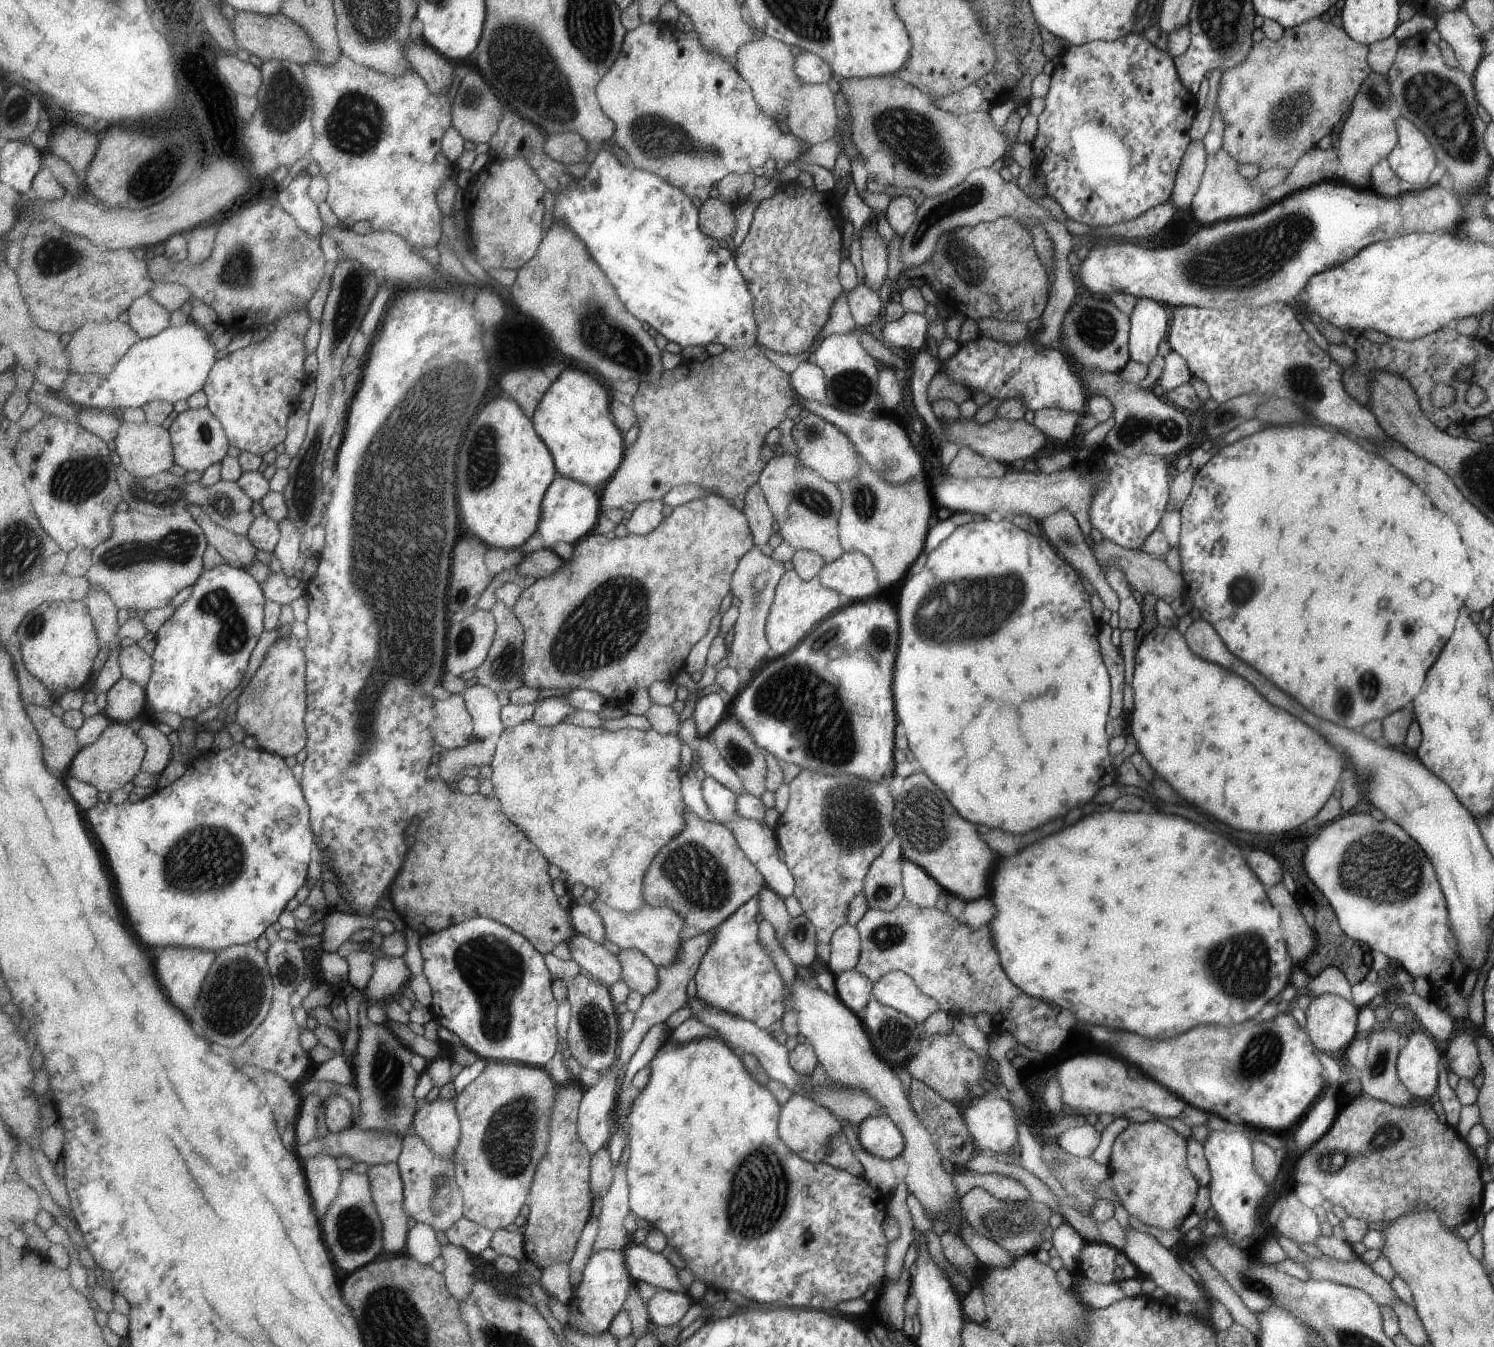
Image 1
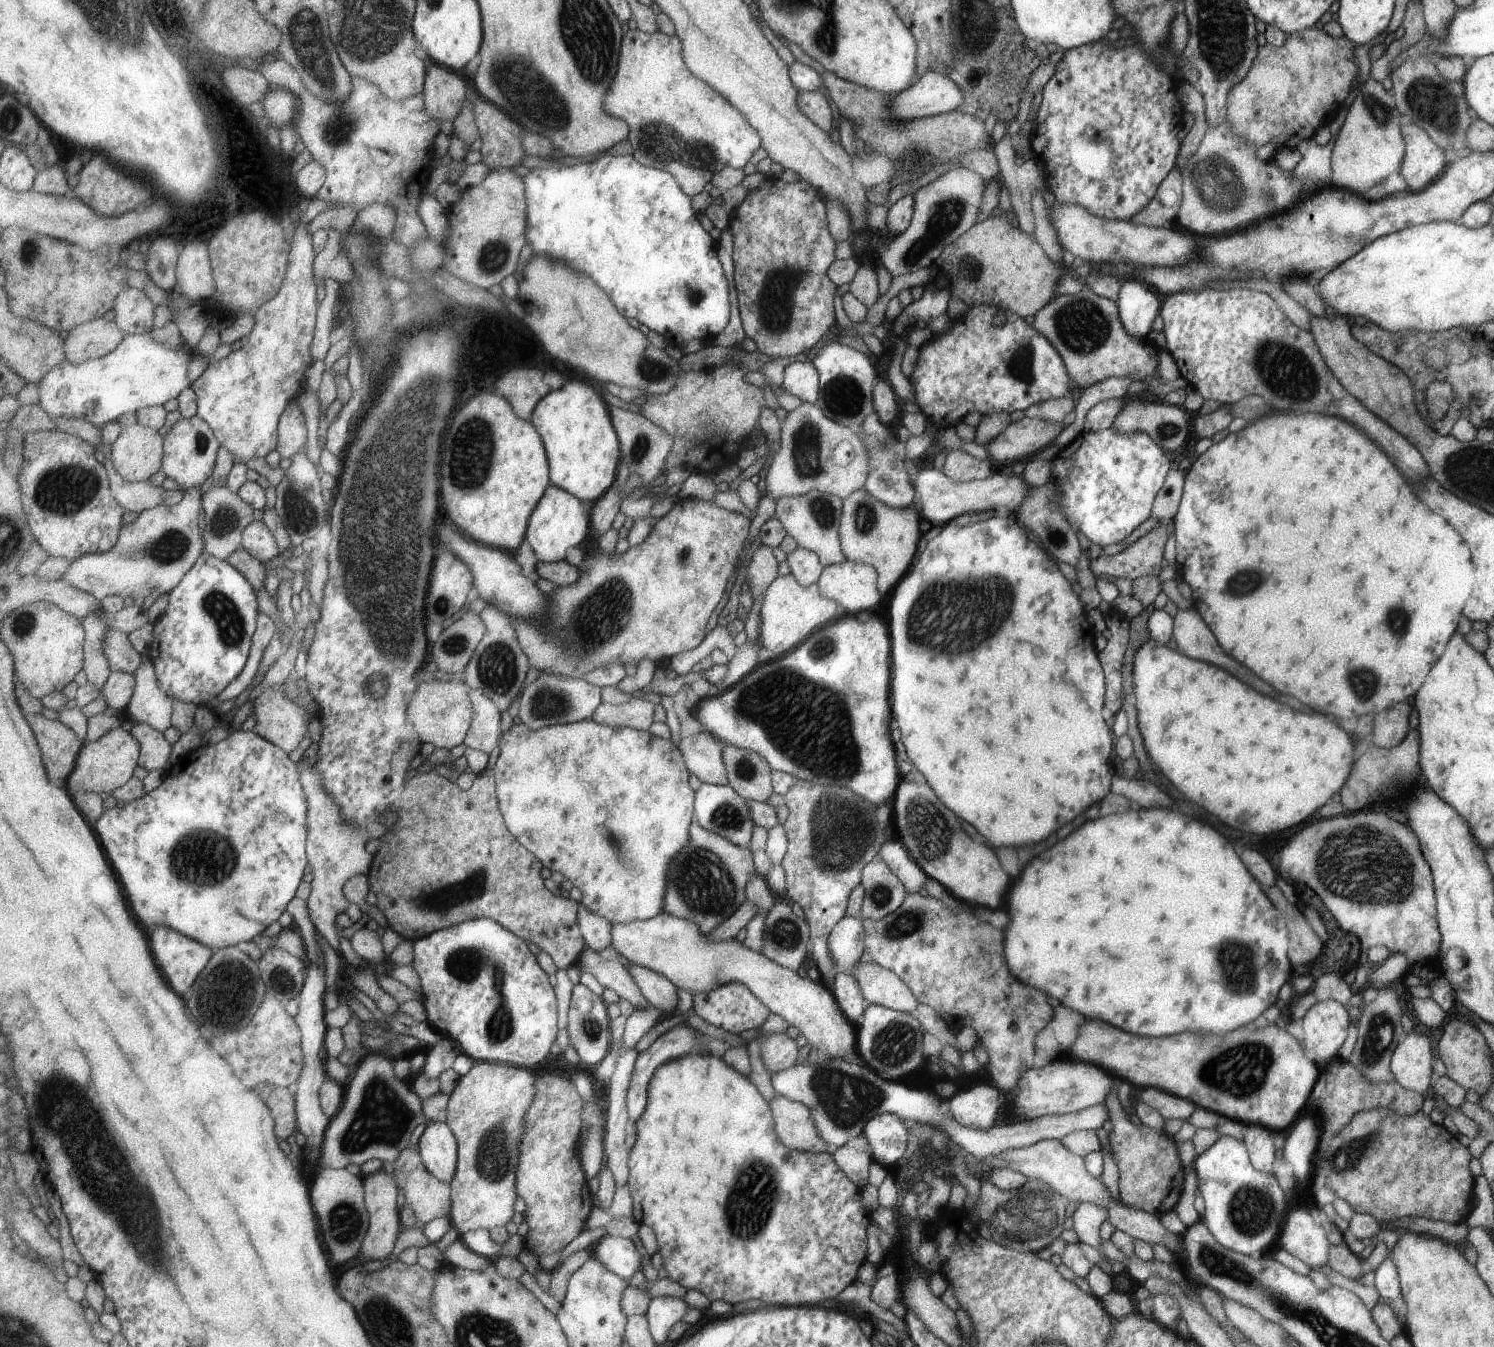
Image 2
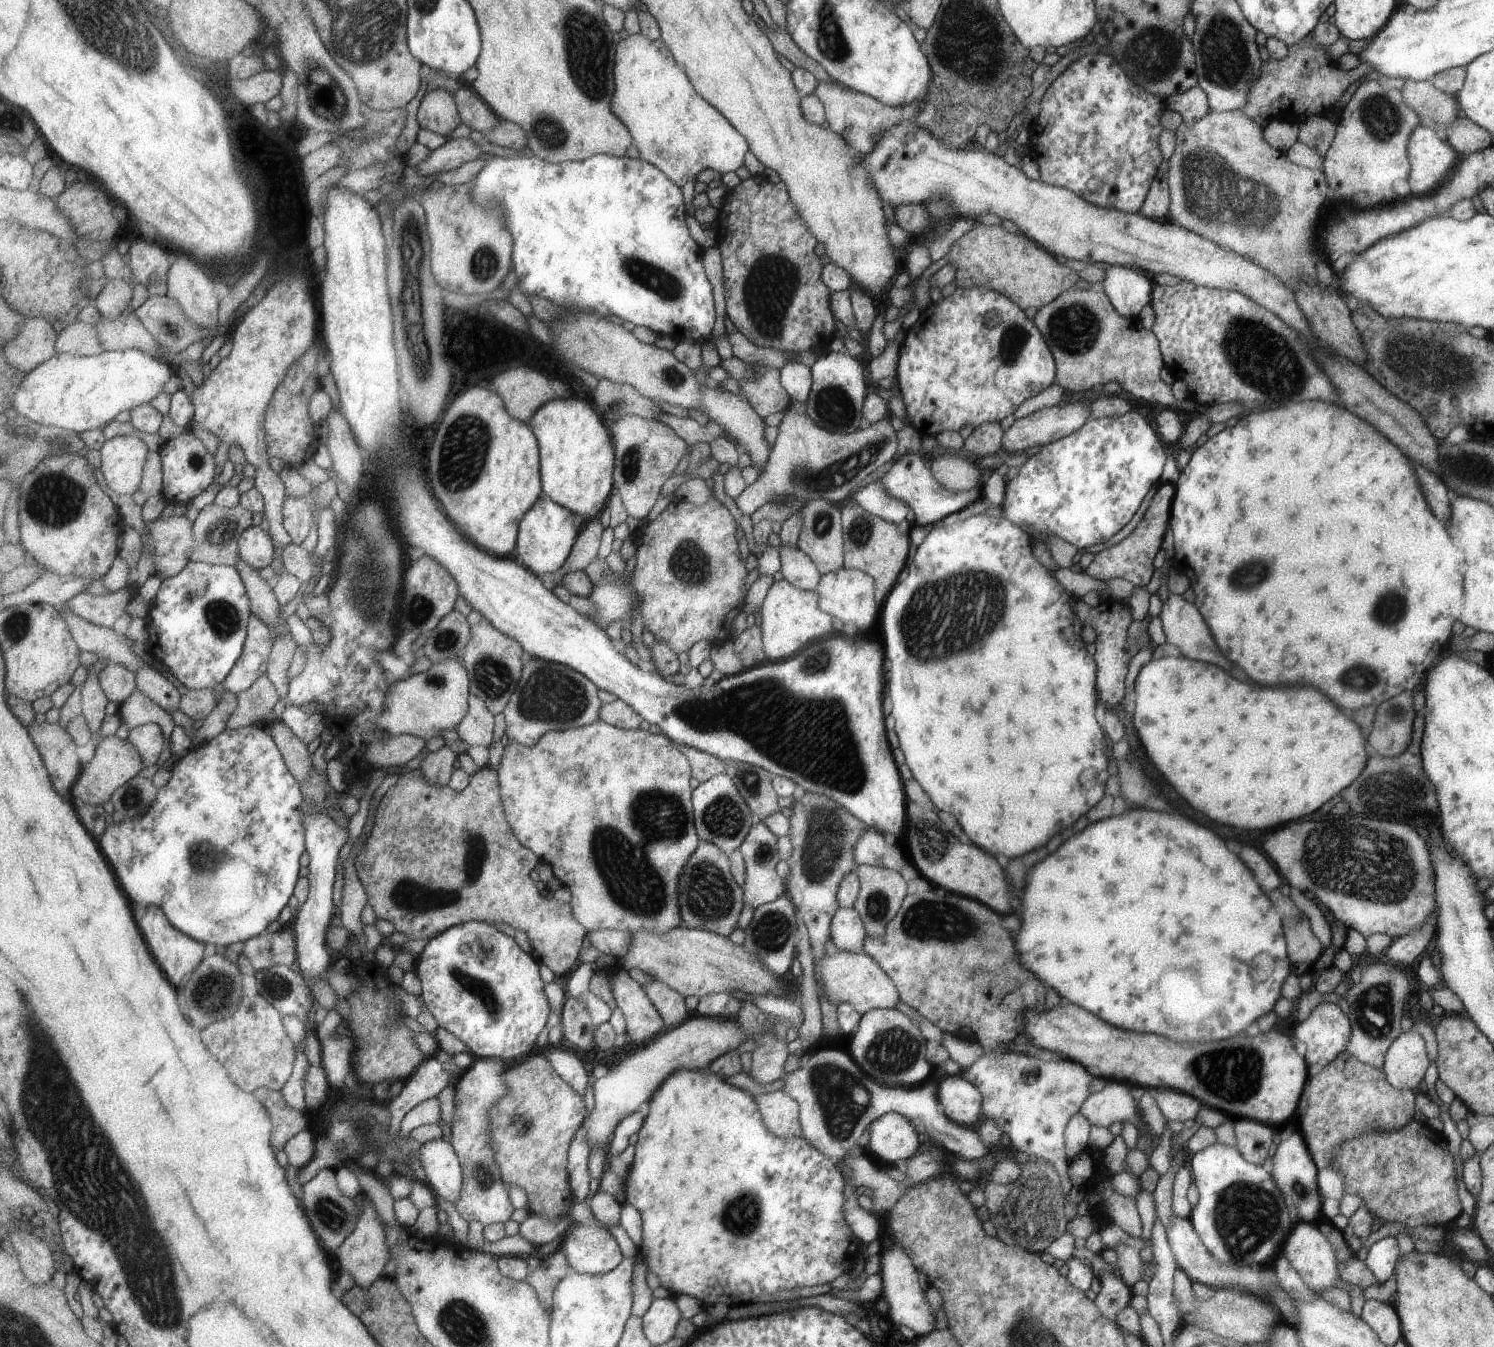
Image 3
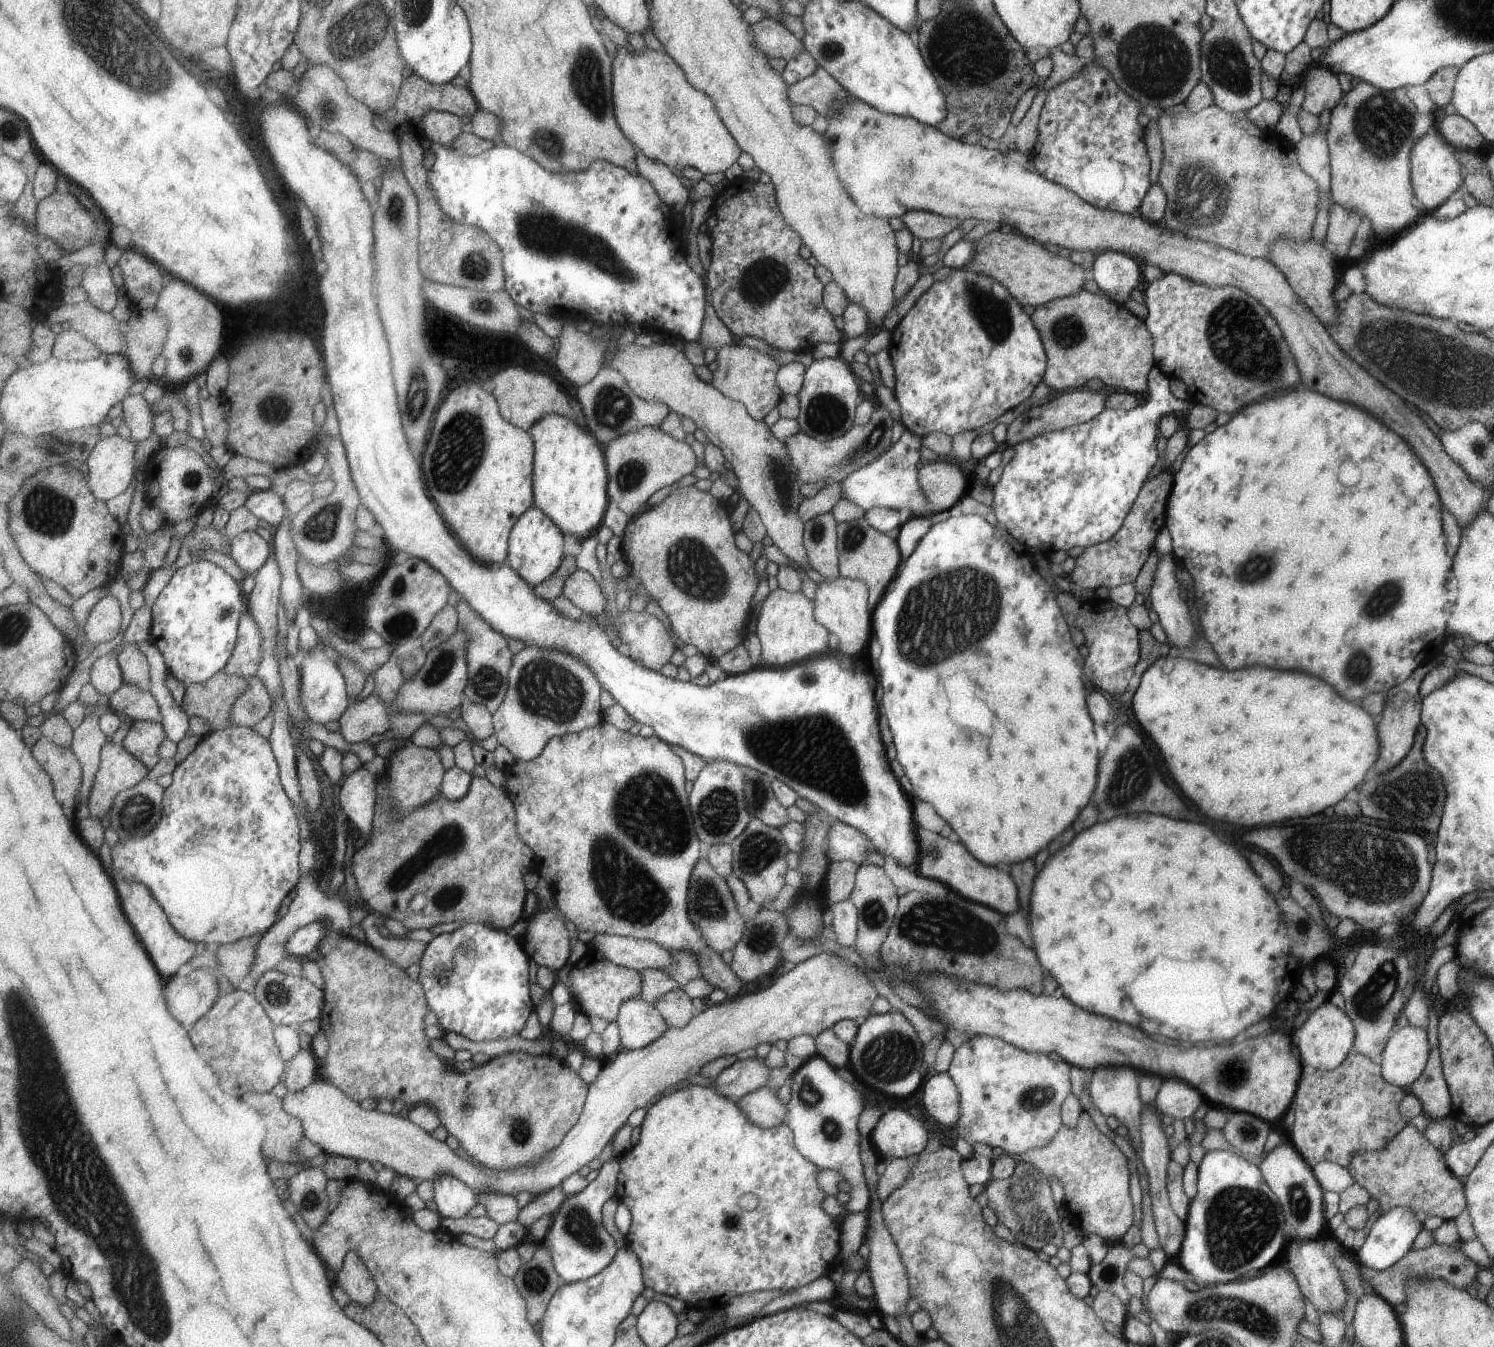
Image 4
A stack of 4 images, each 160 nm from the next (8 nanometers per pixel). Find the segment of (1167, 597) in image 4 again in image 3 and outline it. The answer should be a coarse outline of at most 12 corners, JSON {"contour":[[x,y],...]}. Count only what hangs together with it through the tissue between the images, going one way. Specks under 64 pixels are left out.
{"contour":[[1169,593],[1158,615],[1181,656],[1233,664],[1217,650],[1194,604]]}

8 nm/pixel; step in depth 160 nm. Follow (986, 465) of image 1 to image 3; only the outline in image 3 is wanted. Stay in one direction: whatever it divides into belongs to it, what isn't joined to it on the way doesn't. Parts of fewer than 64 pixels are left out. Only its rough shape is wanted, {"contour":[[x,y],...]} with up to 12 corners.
{"contour":[[939,456],[930,470],[940,486],[979,486],[981,469],[964,458]]}

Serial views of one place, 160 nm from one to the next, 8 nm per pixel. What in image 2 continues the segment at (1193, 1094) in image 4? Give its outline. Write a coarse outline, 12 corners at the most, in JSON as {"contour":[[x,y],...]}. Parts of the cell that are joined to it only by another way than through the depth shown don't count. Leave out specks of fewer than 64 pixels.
{"contour":[[1155,1088],[1139,1100],[1163,1119],[1187,1120],[1197,1108],[1191,1100]]}

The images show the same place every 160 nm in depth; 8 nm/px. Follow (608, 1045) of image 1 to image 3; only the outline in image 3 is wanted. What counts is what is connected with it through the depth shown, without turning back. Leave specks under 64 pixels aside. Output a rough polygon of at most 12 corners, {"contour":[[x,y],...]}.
{"contour":[[568,997],[561,1014],[567,1042],[588,1053],[597,1025],[582,997]]}

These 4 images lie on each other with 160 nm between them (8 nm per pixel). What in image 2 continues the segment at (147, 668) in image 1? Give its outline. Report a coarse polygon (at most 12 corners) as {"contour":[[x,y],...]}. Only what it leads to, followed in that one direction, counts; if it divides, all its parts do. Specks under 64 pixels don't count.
{"contour":[[110,627],[105,656],[112,671],[136,674],[143,654],[125,632]]}

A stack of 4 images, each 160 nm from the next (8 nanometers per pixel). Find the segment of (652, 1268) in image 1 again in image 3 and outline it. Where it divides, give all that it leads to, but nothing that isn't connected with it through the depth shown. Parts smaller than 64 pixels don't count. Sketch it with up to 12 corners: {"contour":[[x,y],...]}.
{"contour":[[571,1226],[560,1248],[573,1272],[605,1274],[624,1261],[617,1238]]}

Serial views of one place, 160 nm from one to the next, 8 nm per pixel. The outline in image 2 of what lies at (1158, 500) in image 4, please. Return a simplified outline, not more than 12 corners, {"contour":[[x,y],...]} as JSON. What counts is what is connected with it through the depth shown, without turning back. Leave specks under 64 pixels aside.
{"contour":[[1165,520],[1115,555],[1090,559],[1095,578],[1156,576]]}

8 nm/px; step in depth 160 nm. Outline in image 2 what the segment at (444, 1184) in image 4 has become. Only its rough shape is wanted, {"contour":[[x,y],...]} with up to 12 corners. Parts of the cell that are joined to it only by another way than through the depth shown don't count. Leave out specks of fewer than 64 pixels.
{"contour":[[430,1122],[419,1141],[425,1168],[451,1185],[459,1165],[457,1136]]}

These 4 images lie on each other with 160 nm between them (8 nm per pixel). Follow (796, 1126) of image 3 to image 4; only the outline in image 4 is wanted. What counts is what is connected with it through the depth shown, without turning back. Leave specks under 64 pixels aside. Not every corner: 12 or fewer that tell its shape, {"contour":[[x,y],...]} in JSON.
{"contour":[[769,1087],[736,1103],[755,1126],[780,1125],[786,1105]]}

